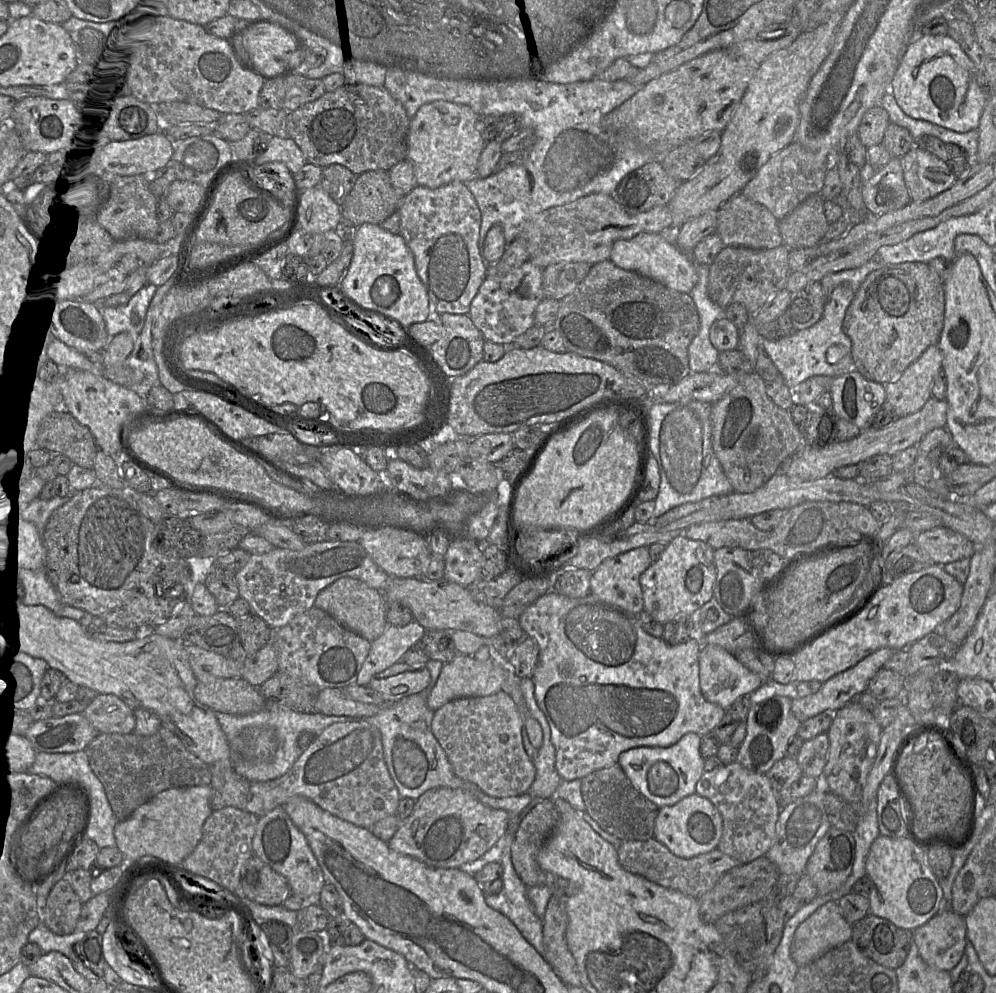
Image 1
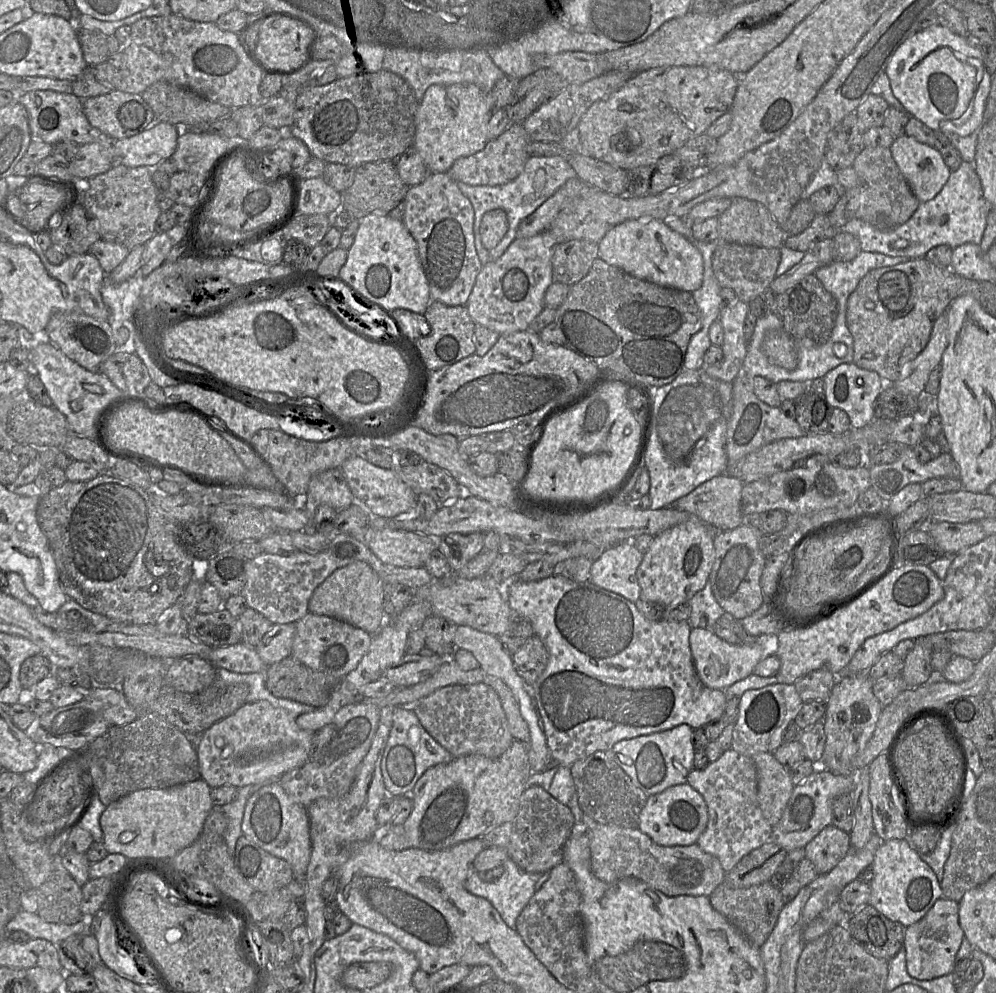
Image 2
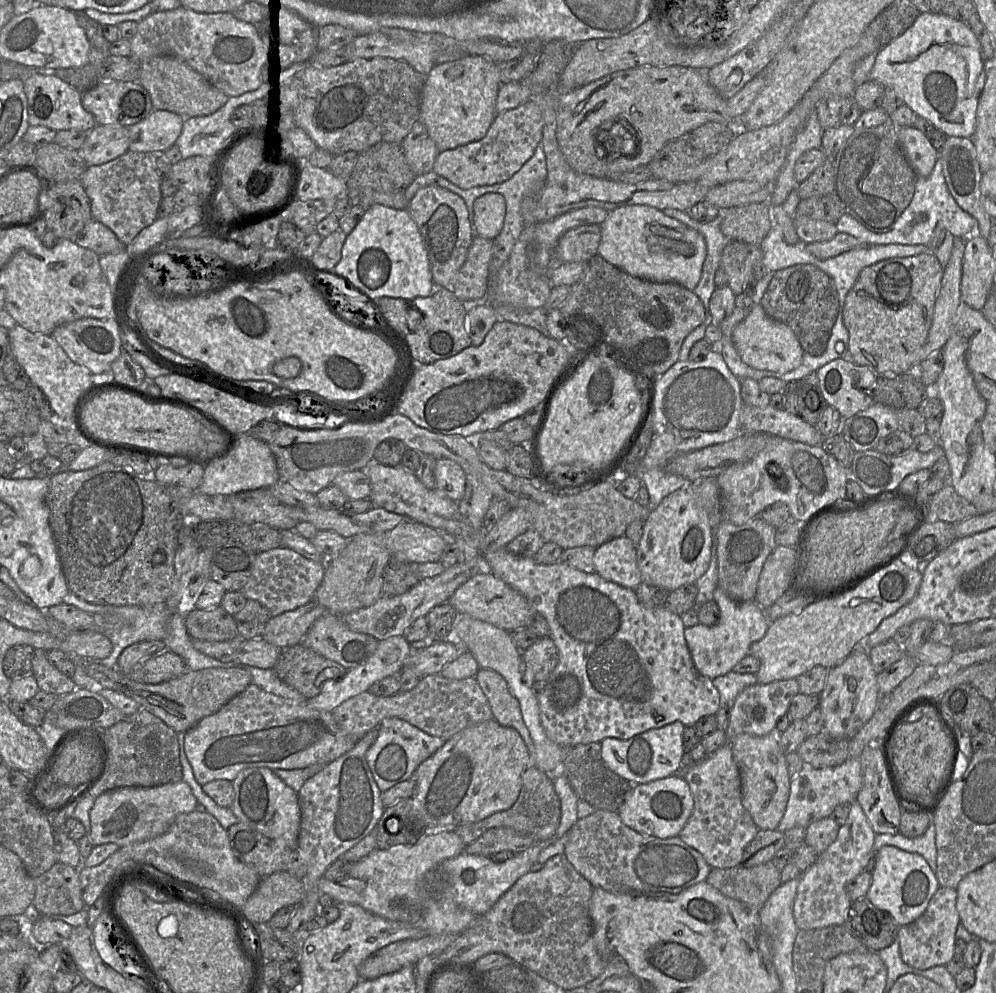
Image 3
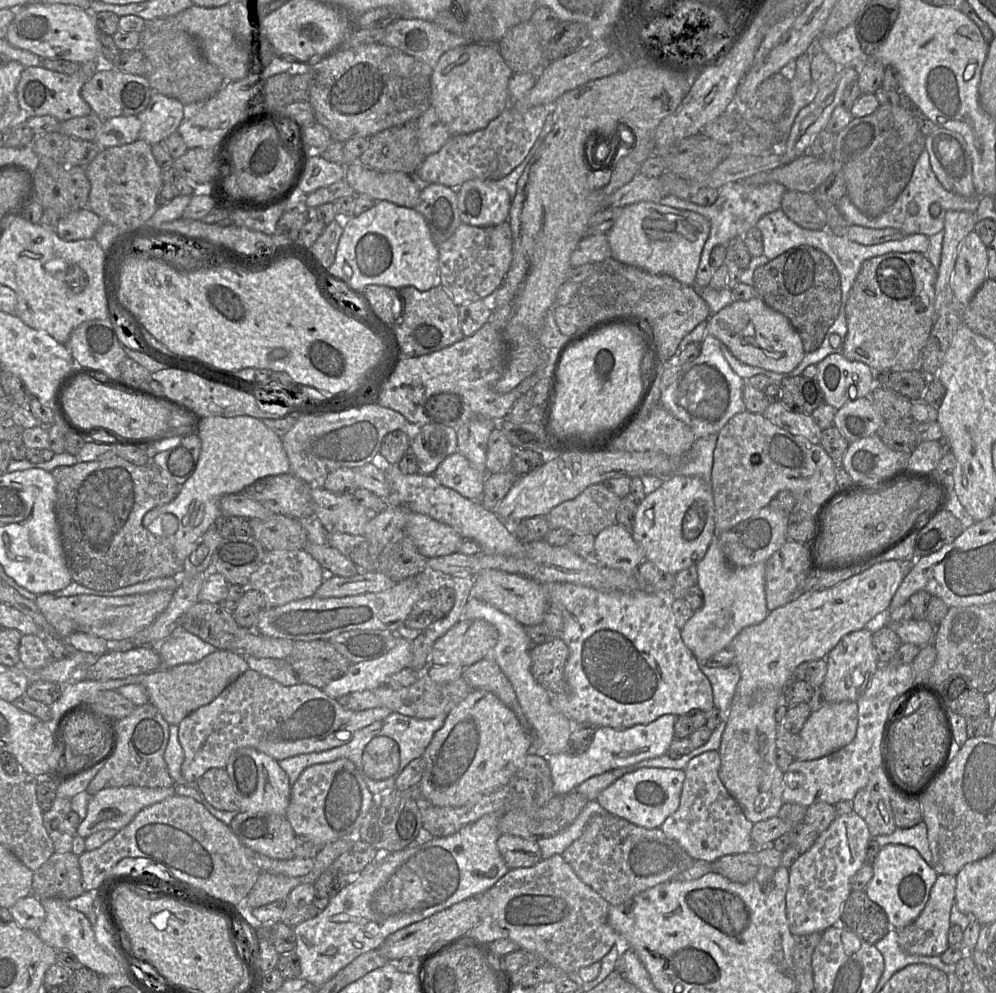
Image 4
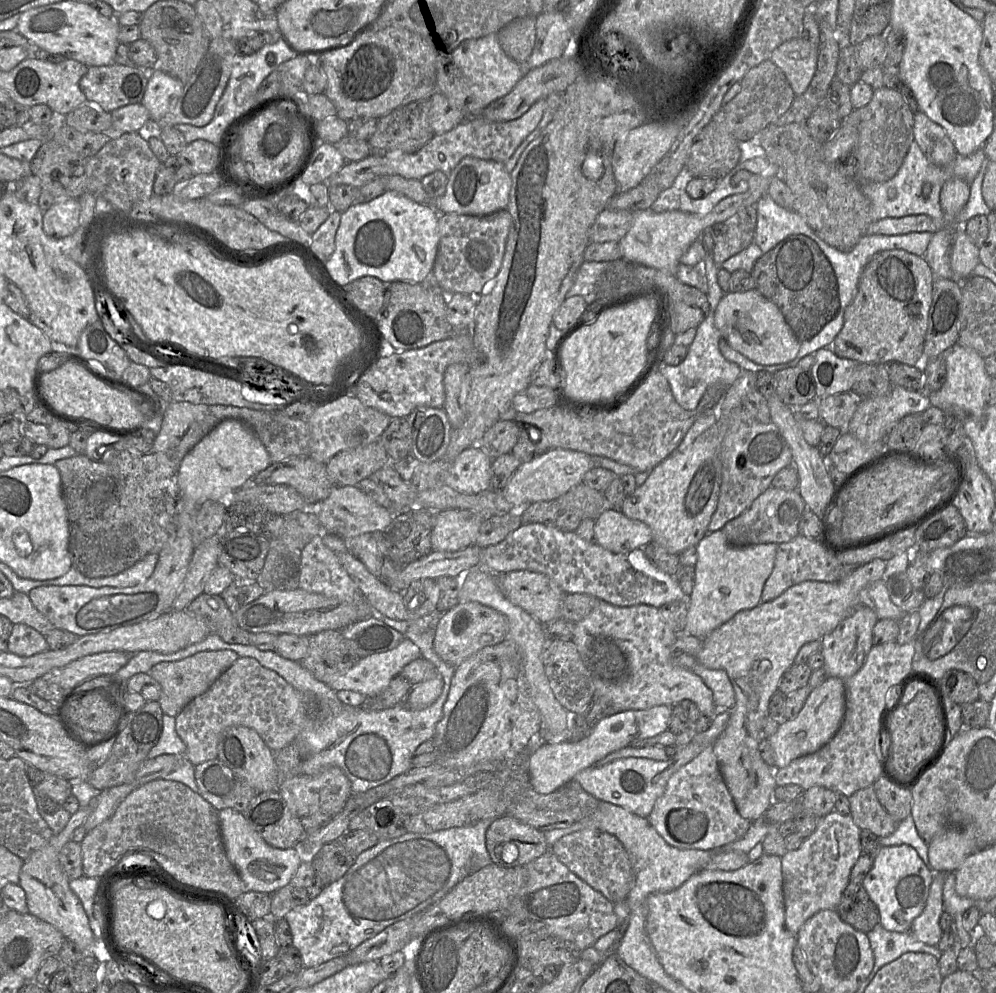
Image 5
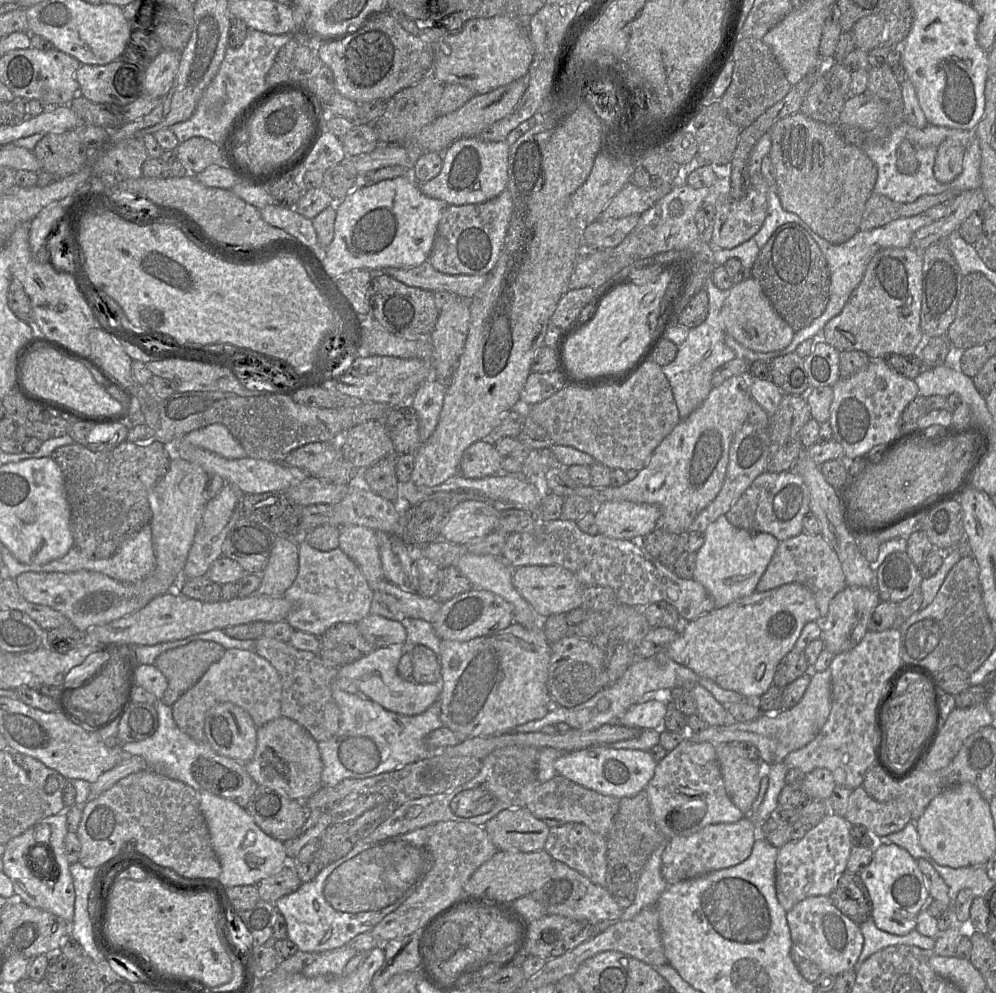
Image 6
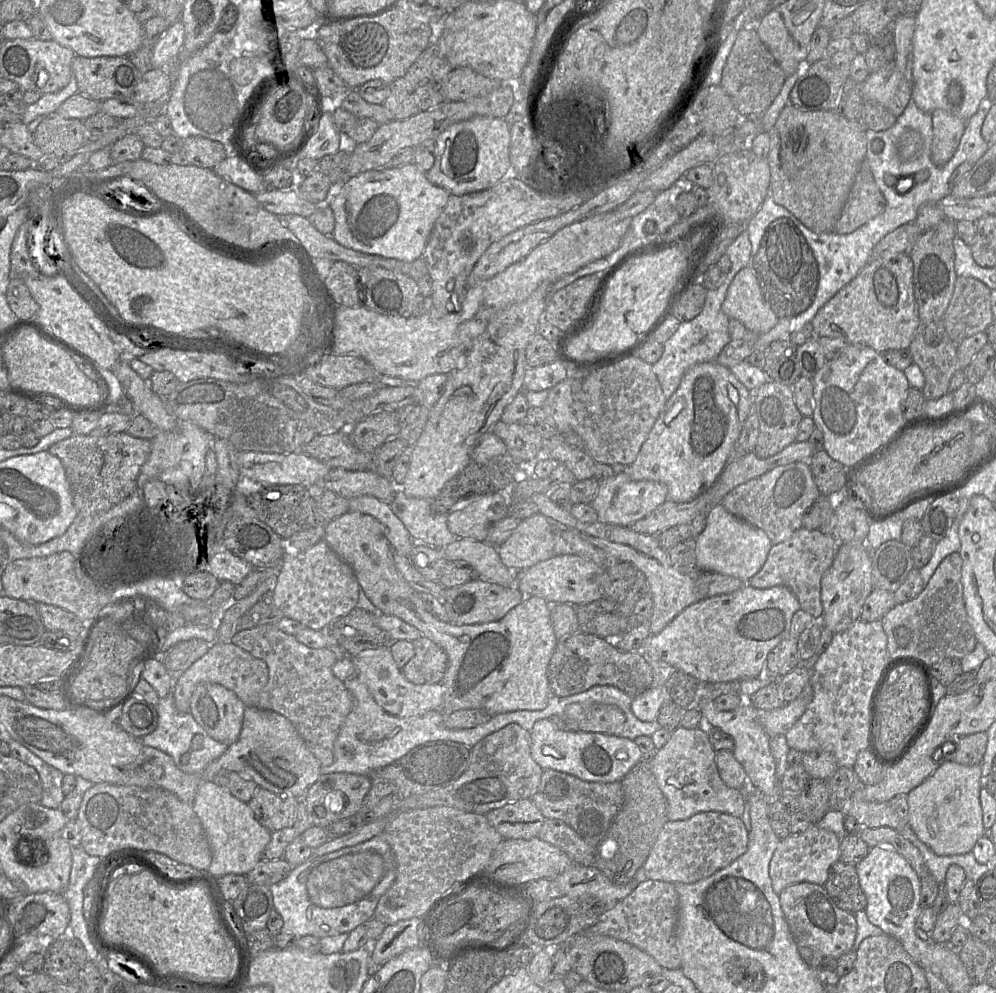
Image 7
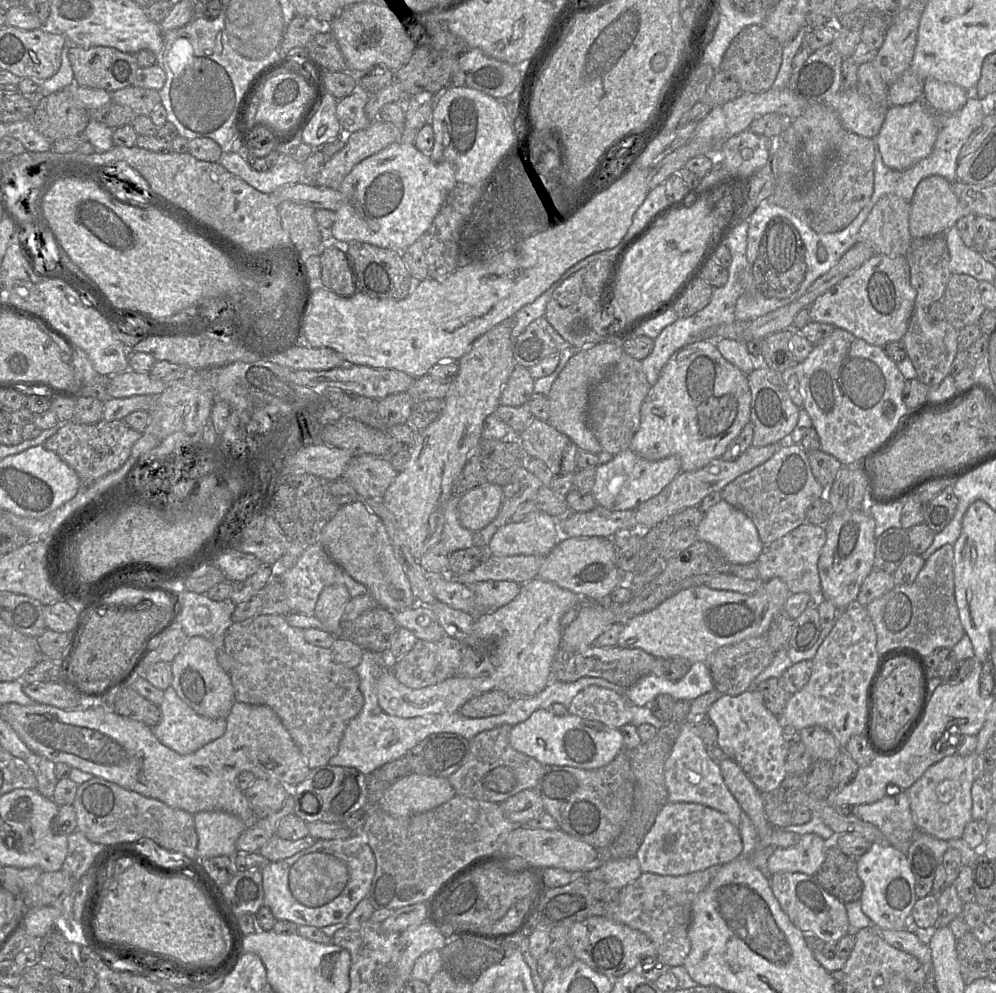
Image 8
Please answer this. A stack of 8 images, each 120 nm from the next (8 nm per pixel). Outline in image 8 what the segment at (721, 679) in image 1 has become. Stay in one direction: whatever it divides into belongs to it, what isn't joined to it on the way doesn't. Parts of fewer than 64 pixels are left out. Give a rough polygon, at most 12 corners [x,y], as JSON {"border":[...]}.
{"border":[[723,499],[696,527],[731,564],[757,562],[752,520]]}

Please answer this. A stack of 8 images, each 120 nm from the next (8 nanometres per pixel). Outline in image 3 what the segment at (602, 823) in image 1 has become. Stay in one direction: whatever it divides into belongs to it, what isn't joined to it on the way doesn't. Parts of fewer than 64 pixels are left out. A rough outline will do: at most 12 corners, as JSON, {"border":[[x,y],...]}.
{"border":[[601,742],[568,749],[564,776],[595,810],[618,813],[638,785],[605,764]]}

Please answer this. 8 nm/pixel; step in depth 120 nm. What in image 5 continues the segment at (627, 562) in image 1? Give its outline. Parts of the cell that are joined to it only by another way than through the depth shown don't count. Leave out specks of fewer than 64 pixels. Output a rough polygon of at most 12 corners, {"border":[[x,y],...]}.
{"border":[[609,508],[595,542],[629,553],[652,541],[650,527]]}

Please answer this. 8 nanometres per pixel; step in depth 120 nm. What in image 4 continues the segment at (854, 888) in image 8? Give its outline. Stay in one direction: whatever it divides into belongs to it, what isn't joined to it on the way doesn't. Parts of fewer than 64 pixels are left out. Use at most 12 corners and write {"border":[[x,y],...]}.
{"border":[[852,890],[841,923],[870,944],[890,929],[886,912]]}

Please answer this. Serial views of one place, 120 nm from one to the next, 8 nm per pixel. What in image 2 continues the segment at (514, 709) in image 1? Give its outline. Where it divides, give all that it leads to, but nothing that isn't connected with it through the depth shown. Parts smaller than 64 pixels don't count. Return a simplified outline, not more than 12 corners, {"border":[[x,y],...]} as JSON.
{"border":[[483,682],[411,708],[453,758],[500,757],[514,741]]}

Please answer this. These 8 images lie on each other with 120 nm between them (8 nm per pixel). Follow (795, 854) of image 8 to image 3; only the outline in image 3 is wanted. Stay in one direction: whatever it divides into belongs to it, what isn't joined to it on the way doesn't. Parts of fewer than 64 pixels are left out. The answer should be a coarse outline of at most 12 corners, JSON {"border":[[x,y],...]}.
{"border":[[851,802],[836,840],[799,876],[799,930],[845,924],[847,883],[875,835]]}

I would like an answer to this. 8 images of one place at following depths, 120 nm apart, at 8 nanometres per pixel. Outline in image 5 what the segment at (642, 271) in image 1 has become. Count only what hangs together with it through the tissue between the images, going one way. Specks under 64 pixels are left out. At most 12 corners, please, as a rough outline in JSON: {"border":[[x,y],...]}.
{"border":[[768,180],[722,199],[706,215],[633,212],[621,257],[675,274],[706,229],[756,206]]}

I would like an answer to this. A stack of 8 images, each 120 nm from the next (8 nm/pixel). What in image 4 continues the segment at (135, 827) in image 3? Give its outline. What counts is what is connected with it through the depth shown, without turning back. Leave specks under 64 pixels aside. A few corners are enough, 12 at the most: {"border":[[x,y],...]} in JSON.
{"border":[[123,786],[93,795],[76,834],[119,831],[173,787]]}

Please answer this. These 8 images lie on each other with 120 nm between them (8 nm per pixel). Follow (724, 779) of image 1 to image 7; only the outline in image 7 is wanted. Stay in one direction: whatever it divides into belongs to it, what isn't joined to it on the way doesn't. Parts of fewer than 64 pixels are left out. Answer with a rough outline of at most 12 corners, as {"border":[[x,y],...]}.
{"border":[[705,723],[680,725],[650,764],[669,821],[741,818]]}

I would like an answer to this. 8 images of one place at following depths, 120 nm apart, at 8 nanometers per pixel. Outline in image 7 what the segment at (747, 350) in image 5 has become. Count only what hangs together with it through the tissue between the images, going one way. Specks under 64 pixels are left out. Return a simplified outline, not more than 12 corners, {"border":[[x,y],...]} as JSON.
{"border":[[750,266],[735,275],[722,310],[758,335],[779,317]]}

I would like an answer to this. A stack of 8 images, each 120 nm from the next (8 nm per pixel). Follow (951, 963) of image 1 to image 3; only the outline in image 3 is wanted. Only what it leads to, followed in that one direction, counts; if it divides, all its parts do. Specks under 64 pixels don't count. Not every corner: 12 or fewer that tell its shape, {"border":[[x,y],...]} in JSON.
{"border":[[940,886],[898,930],[902,960],[926,970],[955,955],[957,889]]}

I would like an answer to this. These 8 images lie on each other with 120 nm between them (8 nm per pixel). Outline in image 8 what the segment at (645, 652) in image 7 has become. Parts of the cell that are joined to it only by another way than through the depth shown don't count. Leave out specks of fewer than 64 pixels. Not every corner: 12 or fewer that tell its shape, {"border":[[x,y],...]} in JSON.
{"border":[[682,589],[624,622],[617,646],[705,663],[767,635],[790,594]]}

